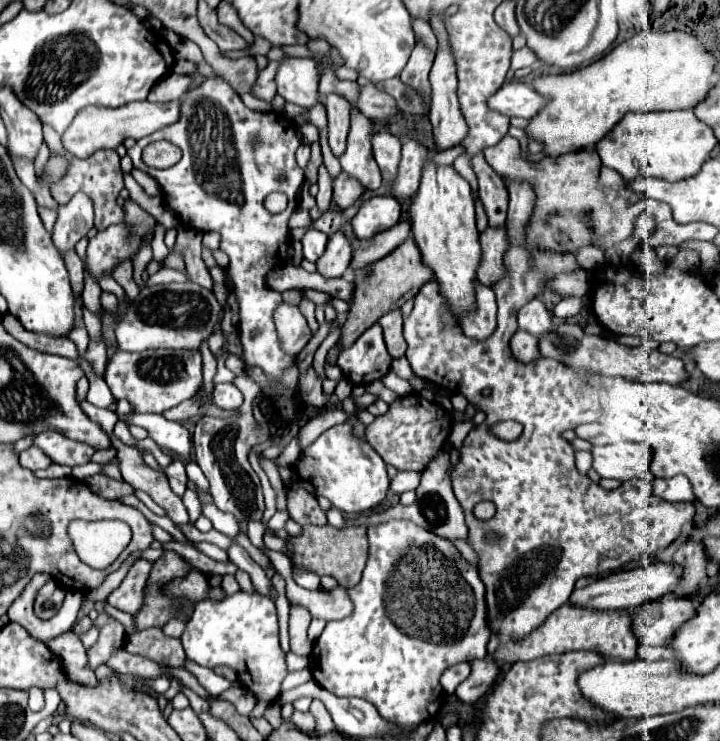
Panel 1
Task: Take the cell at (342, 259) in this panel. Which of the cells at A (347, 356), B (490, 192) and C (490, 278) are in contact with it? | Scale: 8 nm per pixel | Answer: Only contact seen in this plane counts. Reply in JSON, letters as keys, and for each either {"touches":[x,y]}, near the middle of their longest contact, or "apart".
{"A":"apart","B":"apart","C":"apart"}

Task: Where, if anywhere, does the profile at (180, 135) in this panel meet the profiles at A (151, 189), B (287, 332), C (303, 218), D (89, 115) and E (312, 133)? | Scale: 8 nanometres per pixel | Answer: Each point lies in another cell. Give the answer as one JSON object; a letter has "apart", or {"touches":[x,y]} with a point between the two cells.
{"A":{"touches":[150,176]},"B":{"touches":[278,335]},"C":{"touches":[290,217]},"D":{"touches":[166,125]},"E":{"touches":[298,135]}}

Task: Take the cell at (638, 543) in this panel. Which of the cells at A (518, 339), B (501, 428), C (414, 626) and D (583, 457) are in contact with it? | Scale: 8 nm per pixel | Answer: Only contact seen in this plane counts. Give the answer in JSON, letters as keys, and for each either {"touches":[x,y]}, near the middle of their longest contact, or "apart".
{"A":{"touches":[514,355]},"B":{"touches":[507,420]},"C":{"touches":[485,601]},"D":{"touches":[576,465]}}

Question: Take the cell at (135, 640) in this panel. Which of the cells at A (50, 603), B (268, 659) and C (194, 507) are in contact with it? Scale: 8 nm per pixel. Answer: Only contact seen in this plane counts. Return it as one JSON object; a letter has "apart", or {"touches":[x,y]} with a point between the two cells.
{"A":"apart","B":{"touches":[182,647]},"C":"apart"}

